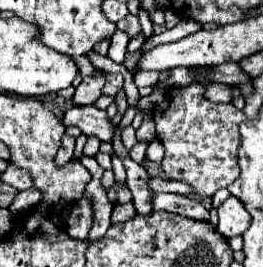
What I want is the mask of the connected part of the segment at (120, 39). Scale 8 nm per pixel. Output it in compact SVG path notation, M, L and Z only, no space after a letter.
M121 29L115 31L115 37L111 37L111 45L109 45L109 53L107 57L115 63L123 63L123 57L125 57L125 51L127 51L127 45L129 45L129 35Z

